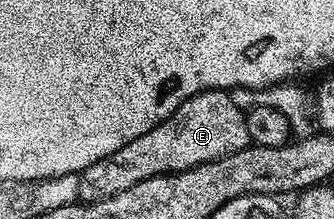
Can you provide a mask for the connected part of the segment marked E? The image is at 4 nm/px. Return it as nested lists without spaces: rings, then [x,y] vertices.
[[[207,89],[184,101],[184,105],[180,105],[164,121],[160,121],[156,129],[148,129],[148,133],[136,137],[136,141],[128,141],[128,145],[116,149],[116,153],[112,153],[107,159],[102,159],[82,170],[78,175],[78,199],[83,203],[95,203],[116,193],[124,193],[132,189],[132,185],[140,185],[140,181],[145,179],[157,175],[176,175],[179,171],[187,171],[211,163],[222,159],[225,155],[243,151],[249,146],[251,142],[246,128],[245,114],[236,105],[232,105],[229,94],[225,90]]]

